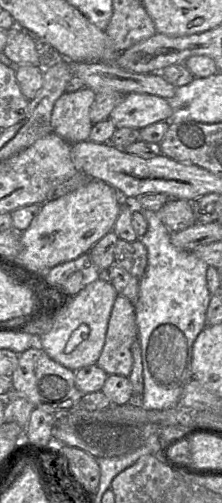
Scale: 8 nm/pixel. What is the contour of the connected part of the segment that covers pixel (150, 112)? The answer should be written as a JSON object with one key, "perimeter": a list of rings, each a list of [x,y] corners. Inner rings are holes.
{"perimeter":[[[129,93],[113,109],[109,119],[119,128],[142,129],[160,121],[168,121],[173,111],[167,99],[146,93]]]}

